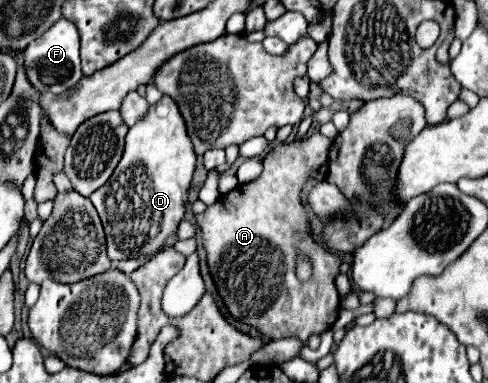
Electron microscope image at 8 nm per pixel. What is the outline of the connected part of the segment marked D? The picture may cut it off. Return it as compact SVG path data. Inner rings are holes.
M163 96L157 104L149 106L143 120L129 128L121 162L111 180L91 194L107 234L107 256L113 264L155 254L165 246L167 236L177 230L185 214L195 164L197 154L187 136L179 106L169 96Z

